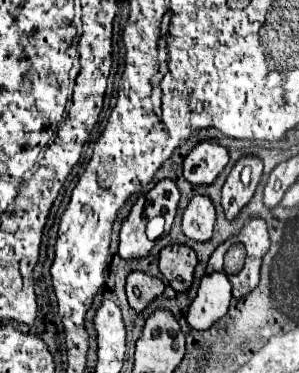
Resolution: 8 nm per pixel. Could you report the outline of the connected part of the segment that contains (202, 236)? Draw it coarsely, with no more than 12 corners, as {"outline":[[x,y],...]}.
{"outline":[[196,195],[182,215],[188,239],[204,243],[214,231],[216,211]]}

